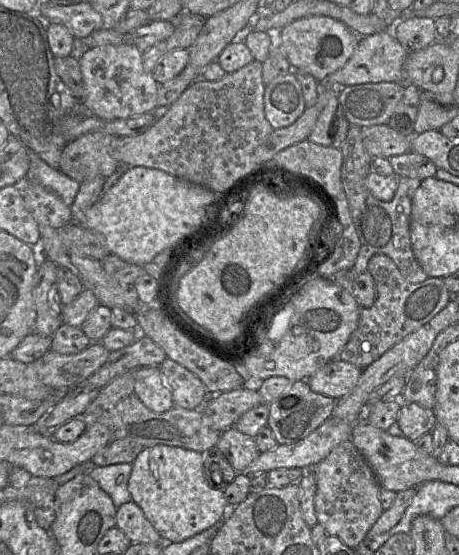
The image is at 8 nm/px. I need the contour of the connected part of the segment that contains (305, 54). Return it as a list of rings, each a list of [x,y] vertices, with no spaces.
[[[307,16],[297,19],[275,33],[275,38],[291,64],[292,70],[311,74],[318,82],[342,68],[352,56],[359,36],[343,23],[327,16]]]

